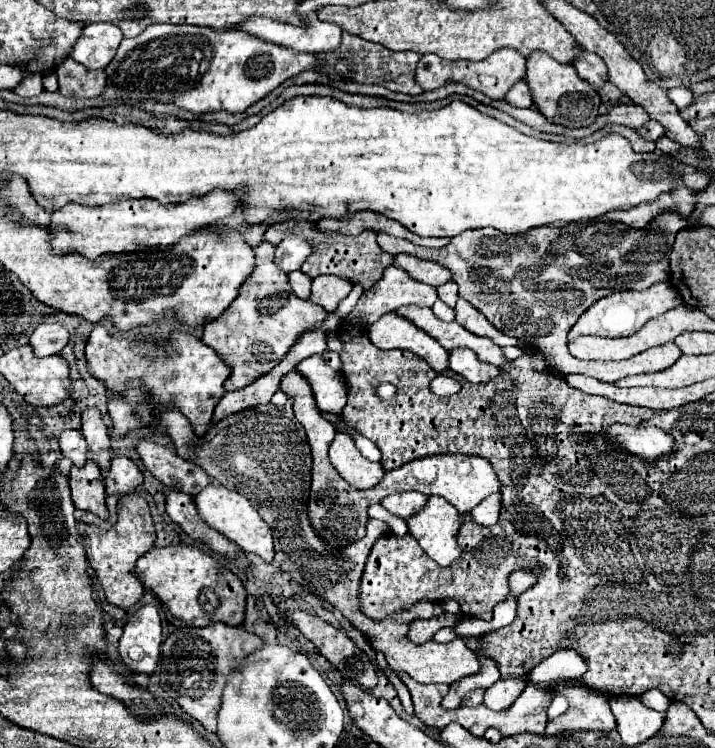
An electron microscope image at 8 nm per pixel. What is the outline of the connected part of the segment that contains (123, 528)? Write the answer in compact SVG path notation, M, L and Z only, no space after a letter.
M126 494L120 498L118 522L110 530L102 530L96 524L86 526L86 530L84 530L86 556L100 580L106 600L110 604L116 604L120 608L130 608L142 598L144 584L136 576L134 564L142 554L146 554L152 548L154 538L156 538L156 532L154 532L150 508L148 508L148 502L140 494Z

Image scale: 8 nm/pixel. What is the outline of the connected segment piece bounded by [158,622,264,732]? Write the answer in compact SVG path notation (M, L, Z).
M214 622L206 628L176 628L162 644L162 654L158 660L160 684L168 692L168 696L182 706L186 714L194 716L206 730L216 732L220 694L228 674L238 668L250 652L262 646L262 638L244 630L244 626L228 626L224 622Z

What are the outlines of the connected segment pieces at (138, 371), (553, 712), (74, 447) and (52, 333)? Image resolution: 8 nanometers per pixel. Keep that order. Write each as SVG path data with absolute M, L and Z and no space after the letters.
M96 326L86 342L86 360L90 374L100 378L108 388L120 392L128 384L142 384L148 388L152 402L176 406L190 420L198 436L206 434L214 406L224 394L222 384L230 376L230 366L210 346L206 346L198 336L180 330L174 330L162 340L140 340L130 344L130 340L116 338L106 328Z
M554 694L552 702L550 702L550 706L548 706L548 720L554 720L556 716L564 714L568 708L570 708L568 698L566 698L566 696L562 698L562 694Z
M64 430L60 434L60 450L62 456L70 458L74 466L84 466L86 458L88 458L88 444L84 440L84 436L80 434L80 430Z
M40 324L30 336L30 346L36 356L52 356L68 344L68 336L68 330L60 324Z

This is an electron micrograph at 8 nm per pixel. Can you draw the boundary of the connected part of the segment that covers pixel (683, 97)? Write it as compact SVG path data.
M674 88L674 90L670 90L670 100L678 108L684 108L684 106L688 106L694 100L694 96L692 96L692 92L688 88Z

